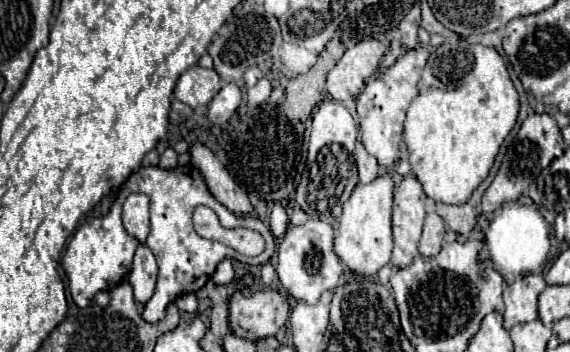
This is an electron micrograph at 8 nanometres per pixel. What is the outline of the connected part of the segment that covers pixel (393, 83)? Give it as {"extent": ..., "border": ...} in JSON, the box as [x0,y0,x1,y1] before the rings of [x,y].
{"extent":[357,48,429,168],"border":[[[427,48],[407,50],[391,68],[369,78],[365,90],[357,98],[357,114],[361,124],[361,142],[365,150],[379,160],[381,168],[391,168],[401,156],[401,134],[405,112],[411,100],[417,96],[417,82],[421,78],[421,70],[429,58]]]}

